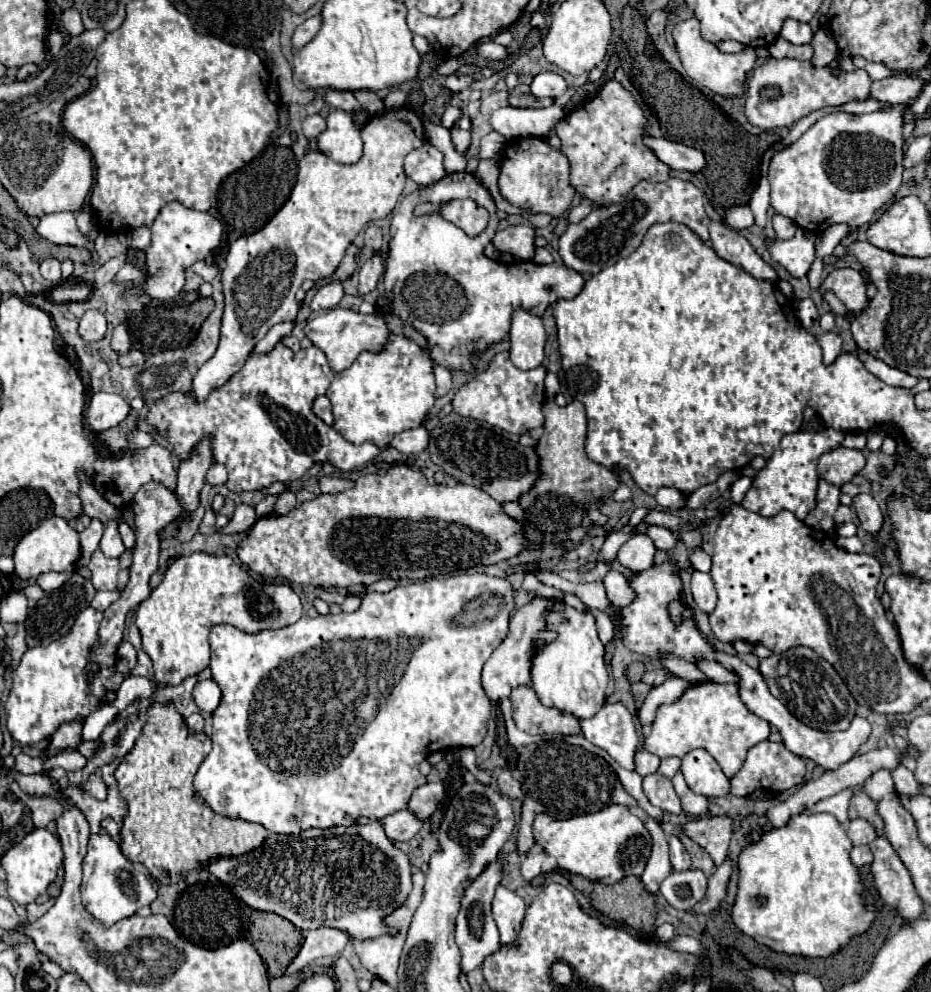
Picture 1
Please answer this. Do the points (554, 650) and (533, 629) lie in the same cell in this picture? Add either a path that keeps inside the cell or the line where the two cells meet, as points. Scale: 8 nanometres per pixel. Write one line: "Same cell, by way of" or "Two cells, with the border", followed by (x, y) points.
Two cells, with the border (530, 685), (531, 655), (534, 640), (549, 642), (556, 637), (556, 633), (544, 630), (545, 620), (543, 619), (544, 612), (555, 601)

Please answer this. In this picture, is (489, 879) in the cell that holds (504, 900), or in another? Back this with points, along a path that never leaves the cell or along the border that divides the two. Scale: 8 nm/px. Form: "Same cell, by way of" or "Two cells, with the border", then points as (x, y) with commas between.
Two cells, with the border (500, 885), (497, 887), (497, 890), (495, 891), (495, 896), (492, 902), (492, 912), (494, 922), (497, 924), (500, 933), (502, 946)

